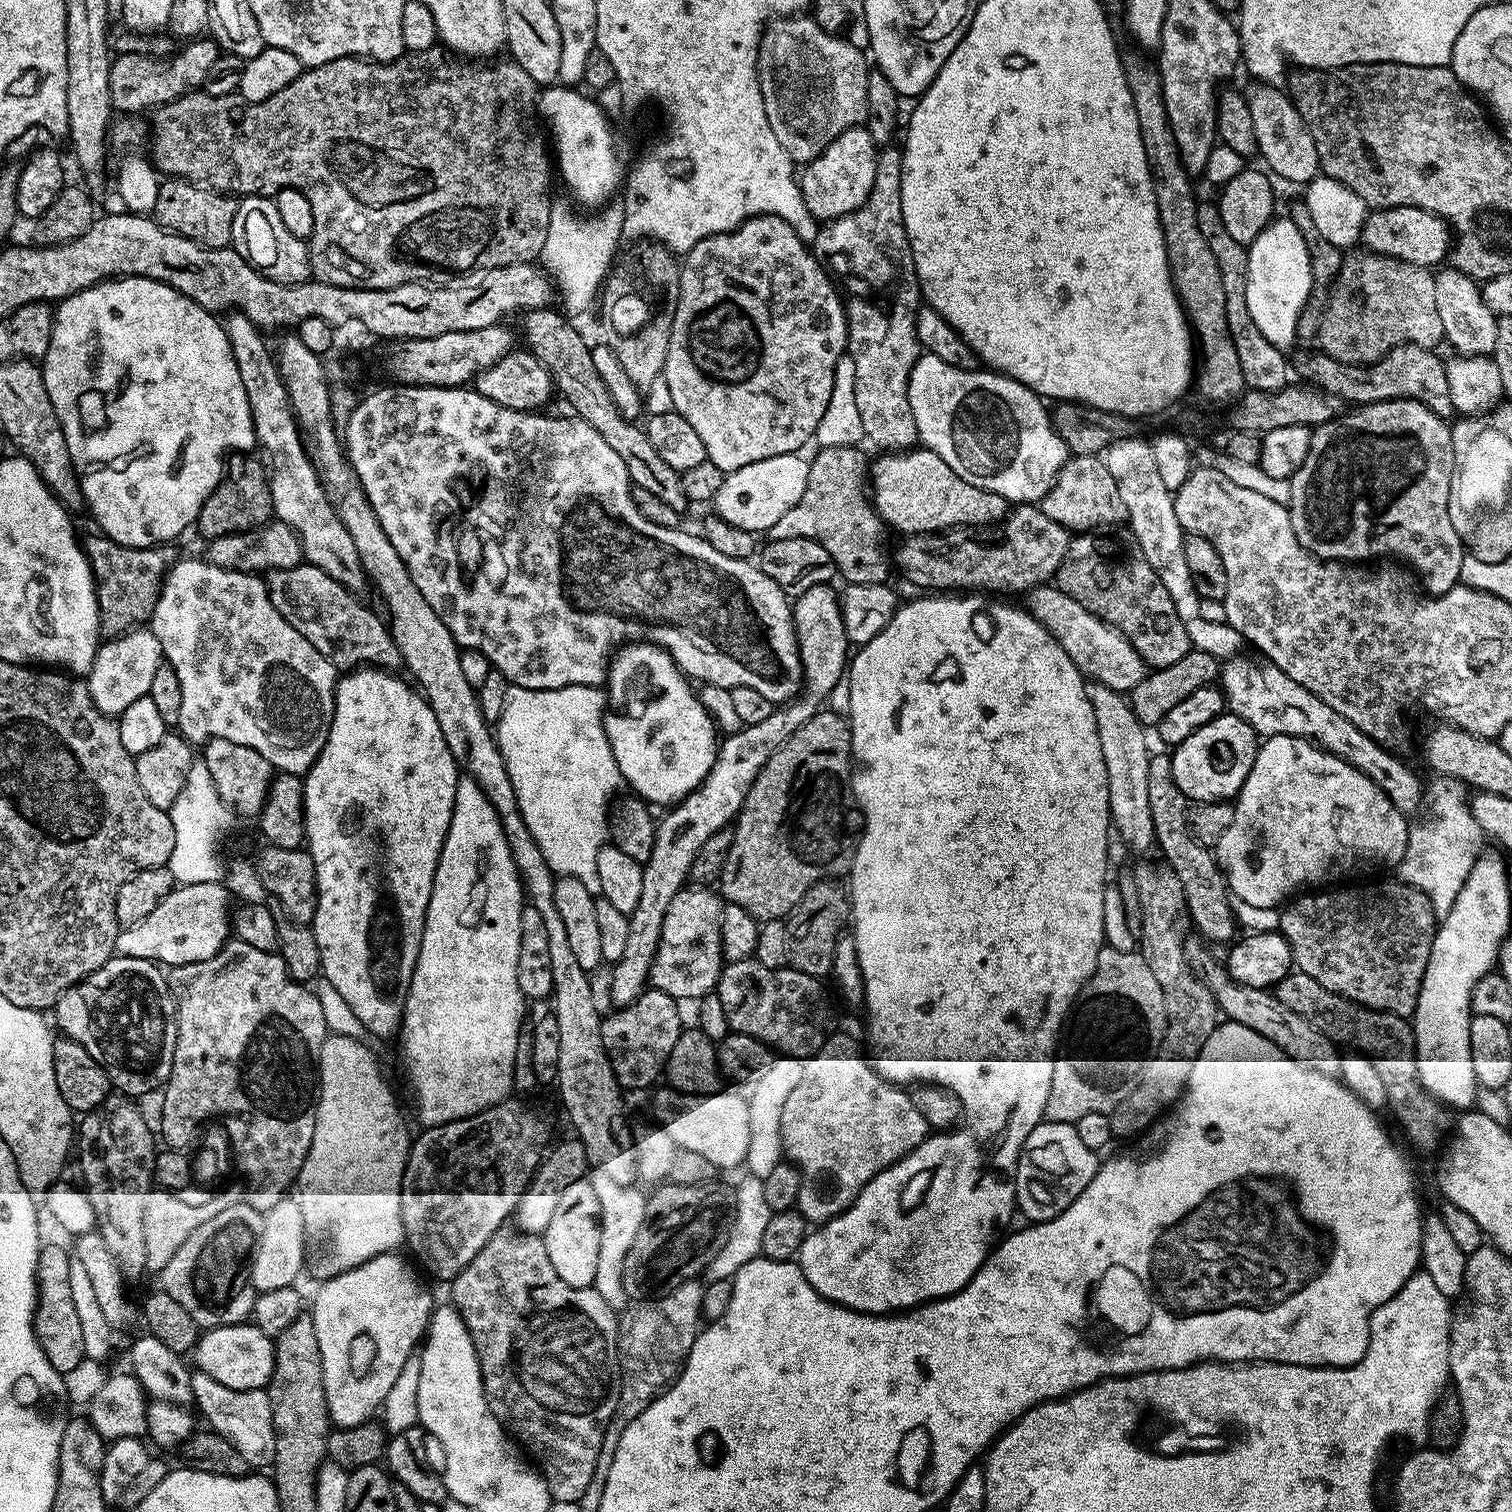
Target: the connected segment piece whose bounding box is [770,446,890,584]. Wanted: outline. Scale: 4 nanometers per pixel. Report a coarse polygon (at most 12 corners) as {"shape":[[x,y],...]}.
{"shape":[[856,446],[820,448],[771,539],[810,538],[848,584],[889,578]]}

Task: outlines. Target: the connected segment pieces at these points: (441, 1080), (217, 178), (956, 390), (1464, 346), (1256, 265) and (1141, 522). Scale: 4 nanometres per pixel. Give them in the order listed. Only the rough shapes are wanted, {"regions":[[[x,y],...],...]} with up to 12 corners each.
{"regions":[[[471,776],[398,1033],[423,1127],[513,1089],[526,892]],[[343,56],[151,116],[165,177],[293,188],[311,275],[531,264],[554,160],[511,58]],[[921,354],[919,443],[970,486],[1039,502],[1070,459],[1045,401]],[[1435,273],[1444,340],[1461,356],[1495,353],[1498,317],[1481,285]],[[1290,218],[1247,245],[1246,310],[1288,350],[1312,289]],[[1151,443],[1102,453],[1127,527],[1197,651],[1231,659],[1243,636],[1202,618],[1174,492]]]}

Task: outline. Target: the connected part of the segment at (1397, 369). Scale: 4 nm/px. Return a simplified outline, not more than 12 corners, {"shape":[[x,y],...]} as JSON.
{"shape":[[1399,344],[1367,366],[1319,350],[1300,360],[1307,383],[1359,406],[1417,400],[1453,415],[1446,363]]}

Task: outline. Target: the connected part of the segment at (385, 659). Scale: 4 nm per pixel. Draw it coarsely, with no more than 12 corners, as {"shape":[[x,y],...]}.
{"shape":[[302,562],[270,602],[338,670],[401,667],[391,631]]}

